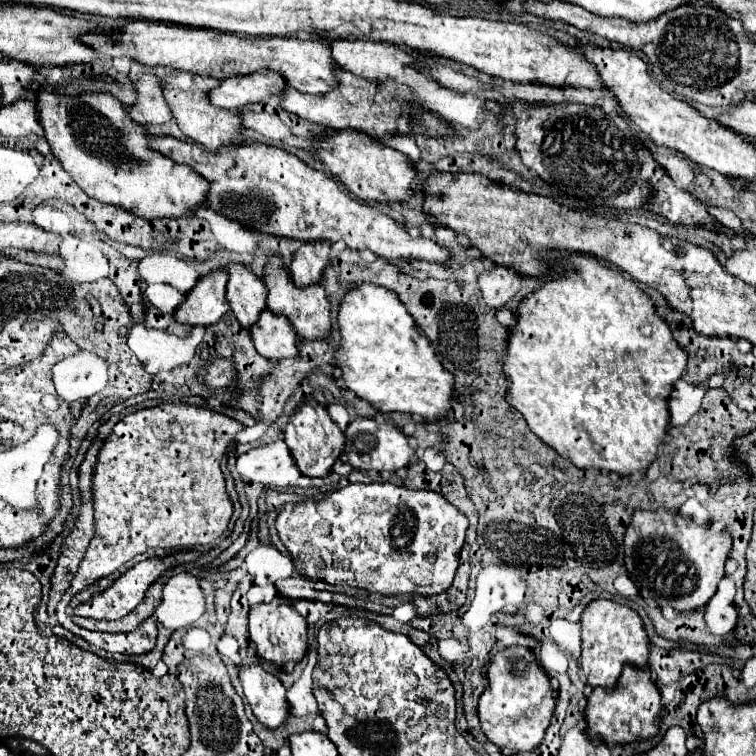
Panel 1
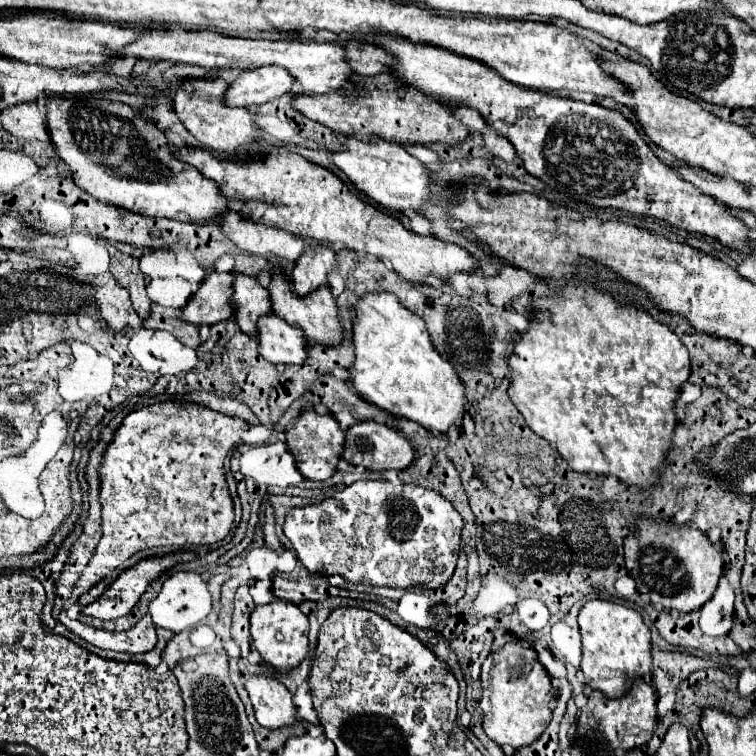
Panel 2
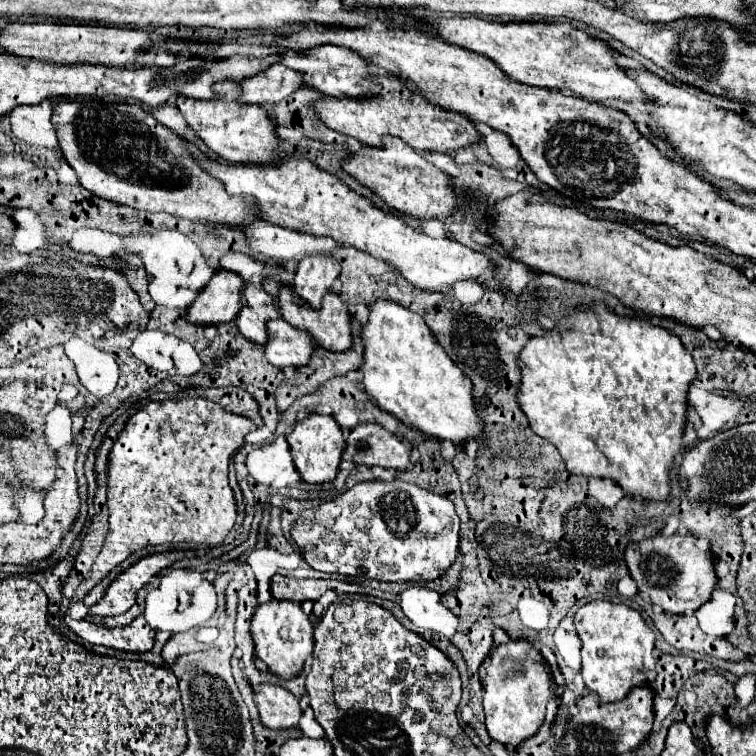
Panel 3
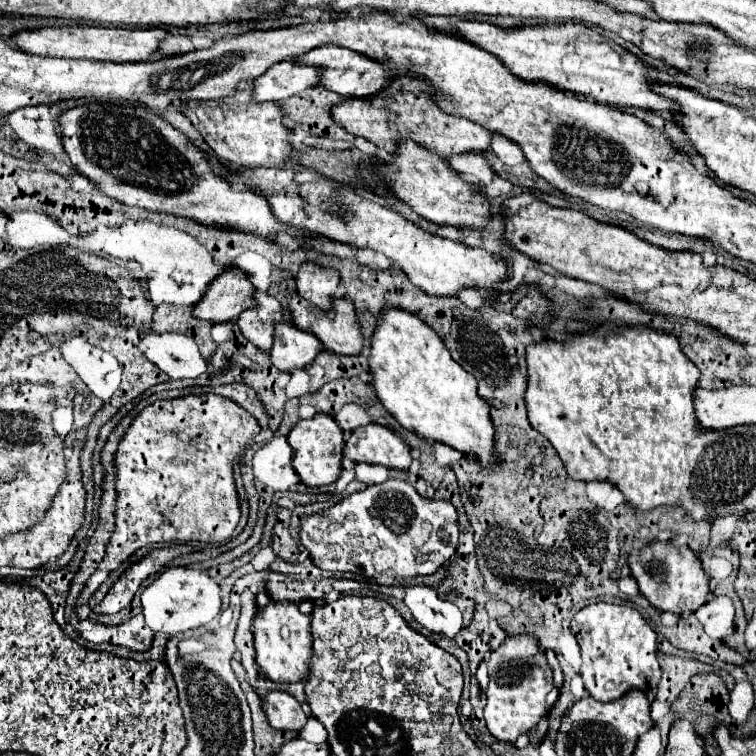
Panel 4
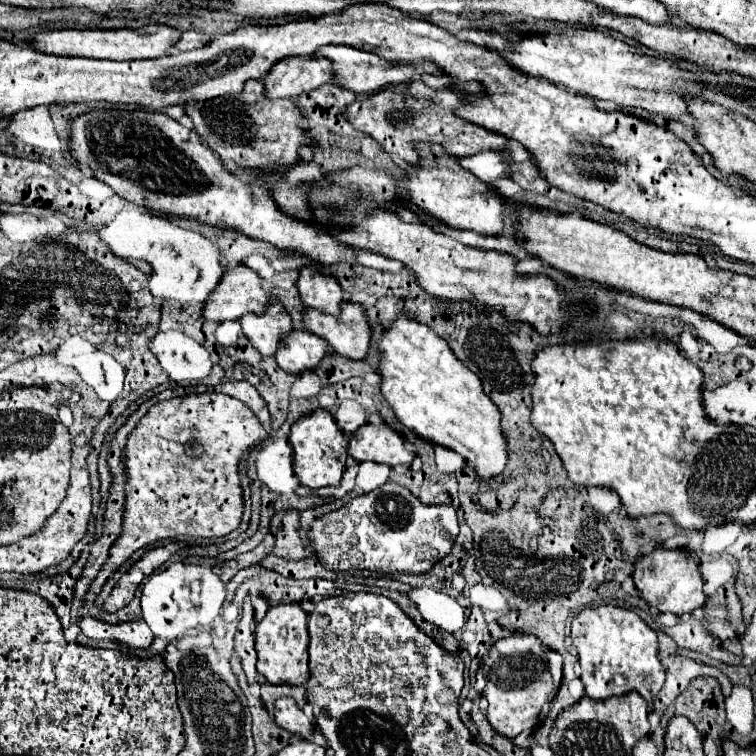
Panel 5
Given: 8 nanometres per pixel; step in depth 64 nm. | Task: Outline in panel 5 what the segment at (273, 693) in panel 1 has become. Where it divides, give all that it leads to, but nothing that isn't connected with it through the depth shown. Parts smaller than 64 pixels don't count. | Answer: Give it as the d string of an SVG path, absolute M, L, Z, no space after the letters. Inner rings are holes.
M278 698L272 706L272 716L274 716L274 722L292 732L292 734L298 734L300 738L310 738L312 734L312 722L306 718L306 714L298 708L296 700L294 698Z

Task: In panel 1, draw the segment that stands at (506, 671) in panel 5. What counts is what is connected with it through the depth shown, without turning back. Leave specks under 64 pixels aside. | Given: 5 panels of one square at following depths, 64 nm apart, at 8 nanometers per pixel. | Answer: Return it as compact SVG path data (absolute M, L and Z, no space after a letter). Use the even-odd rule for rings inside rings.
M510 646L492 658L488 666L488 690L482 692L478 702L480 728L492 744L514 752L534 750L544 738L554 706L556 698L550 680L530 648Z

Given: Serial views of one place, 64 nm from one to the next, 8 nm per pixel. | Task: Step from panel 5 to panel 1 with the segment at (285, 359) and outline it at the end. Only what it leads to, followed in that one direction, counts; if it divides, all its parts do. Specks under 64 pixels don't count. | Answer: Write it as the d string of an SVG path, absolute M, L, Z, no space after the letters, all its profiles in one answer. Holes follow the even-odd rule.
M264 310L256 324L248 328L250 338L254 342L254 348L260 356L276 362L282 358L296 358L296 332L292 332L292 326L284 316L274 316L272 312Z

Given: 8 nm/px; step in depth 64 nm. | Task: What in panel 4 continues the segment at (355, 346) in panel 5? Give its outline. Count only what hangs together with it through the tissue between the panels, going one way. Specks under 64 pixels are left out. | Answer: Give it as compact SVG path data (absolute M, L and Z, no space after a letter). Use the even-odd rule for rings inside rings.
M288 298L288 306L290 306L294 326L314 334L324 344L326 350L332 350L332 352L342 354L342 356L350 356L352 352L360 352L364 338L362 338L358 316L356 316L352 302L348 302L344 298L334 298L332 310L316 310L316 308L310 310L310 304L304 298Z

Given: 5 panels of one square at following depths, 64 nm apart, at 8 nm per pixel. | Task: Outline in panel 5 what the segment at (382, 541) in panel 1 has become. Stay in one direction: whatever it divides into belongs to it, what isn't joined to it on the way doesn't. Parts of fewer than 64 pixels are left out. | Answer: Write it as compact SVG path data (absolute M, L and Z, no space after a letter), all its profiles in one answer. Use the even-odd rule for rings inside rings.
M386 482L376 488L376 492L352 498L342 508L316 518L308 530L308 540L314 544L316 558L326 570L370 570L378 574L424 574L452 552L456 536L458 518L450 504L422 504L406 486L396 482Z

